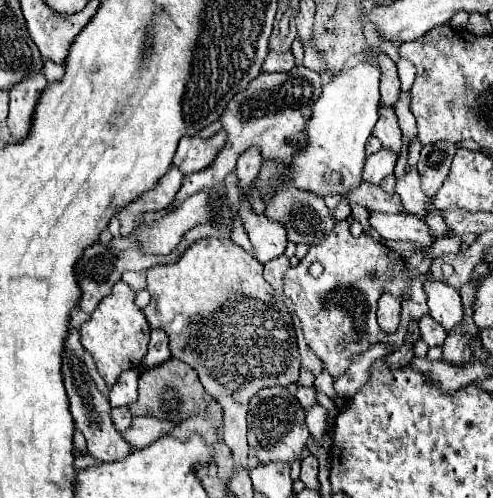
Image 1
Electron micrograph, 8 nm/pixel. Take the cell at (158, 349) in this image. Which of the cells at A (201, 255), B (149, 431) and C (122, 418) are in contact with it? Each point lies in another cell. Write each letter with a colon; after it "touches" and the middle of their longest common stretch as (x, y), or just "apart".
A: touches (168, 338)
B: apart
C: apart

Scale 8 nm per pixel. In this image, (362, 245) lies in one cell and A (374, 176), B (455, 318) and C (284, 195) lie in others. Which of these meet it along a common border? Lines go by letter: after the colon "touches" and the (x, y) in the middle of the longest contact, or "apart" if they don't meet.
A: apart
B: touches (426, 294)
C: touches (326, 236)

